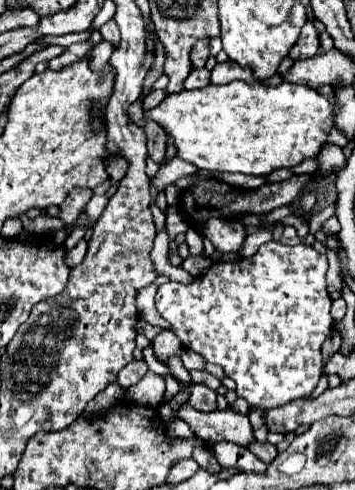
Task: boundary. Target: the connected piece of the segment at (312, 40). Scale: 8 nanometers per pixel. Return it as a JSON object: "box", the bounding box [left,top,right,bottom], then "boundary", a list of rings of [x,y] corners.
{"box":[288,22,320,62],"boundary":[[[306,22],[306,26],[302,28],[302,34],[300,34],[300,40],[294,44],[294,48],[292,48],[292,52],[288,56],[296,62],[296,60],[304,60],[304,58],[316,56],[318,50],[320,50],[318,32],[312,26],[312,22]]]}

